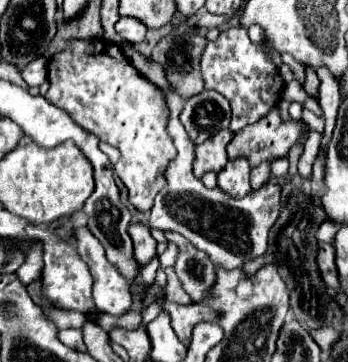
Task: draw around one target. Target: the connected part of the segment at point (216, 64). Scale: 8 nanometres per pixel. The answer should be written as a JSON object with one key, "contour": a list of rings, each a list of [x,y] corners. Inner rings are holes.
{"contour":[[[232,27],[222,31],[216,41],[210,41],[202,53],[200,67],[206,89],[214,89],[230,101],[232,107],[230,129],[234,133],[262,119],[280,101],[280,89],[284,81],[274,63],[270,61],[266,49],[268,45],[266,47],[254,45],[248,39],[244,27]]]}

